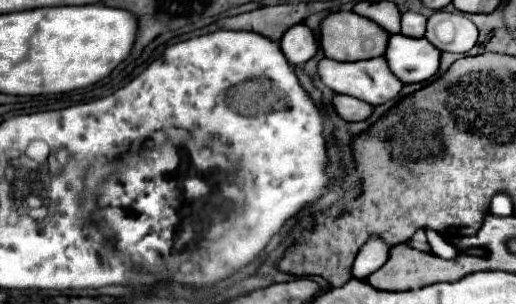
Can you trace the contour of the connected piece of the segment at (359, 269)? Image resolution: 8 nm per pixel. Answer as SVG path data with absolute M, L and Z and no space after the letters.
M371 238L357 254L353 268L351 268L351 278L365 280L369 274L373 274L385 264L387 254L389 254L389 246L381 242L381 238Z

